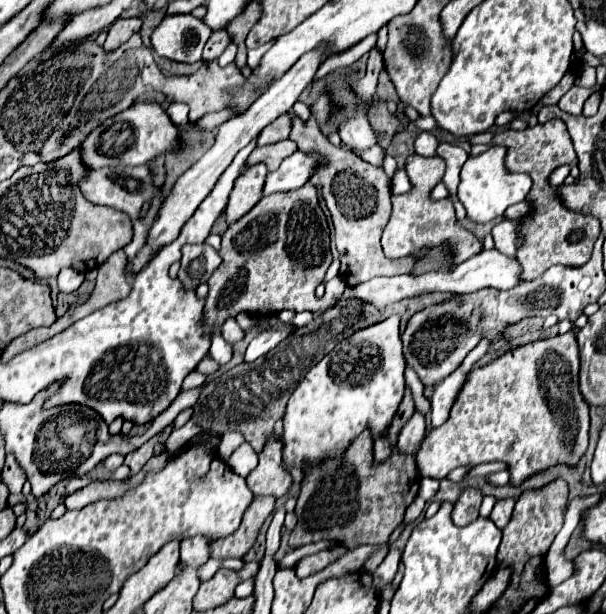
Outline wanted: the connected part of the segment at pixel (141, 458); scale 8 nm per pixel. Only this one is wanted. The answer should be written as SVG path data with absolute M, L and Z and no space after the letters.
M162 432L155 435L152 440L148 440L142 448L138 448L136 452L132 452L132 454L128 454L126 456L126 460L124 460L124 464L130 468L130 474L128 476L132 476L132 474L136 474L138 470L142 470L142 466L152 458L152 446L154 446L154 442L159 440Z

